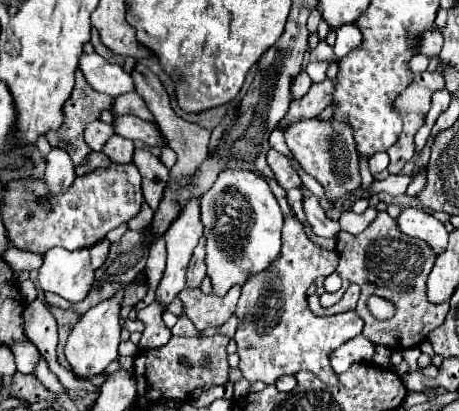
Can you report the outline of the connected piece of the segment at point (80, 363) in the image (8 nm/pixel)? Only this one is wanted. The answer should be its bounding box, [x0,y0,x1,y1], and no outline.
[65,292,121,380]

